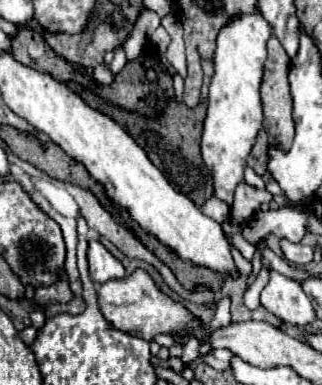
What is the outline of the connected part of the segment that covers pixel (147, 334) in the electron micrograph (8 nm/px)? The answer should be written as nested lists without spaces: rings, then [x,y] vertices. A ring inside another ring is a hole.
[[[137,269],[125,279],[103,283],[97,291],[97,301],[99,301],[99,311],[103,313],[105,321],[113,329],[119,329],[131,335],[135,333],[137,337],[143,337],[147,341],[151,341],[159,333],[171,333],[181,327],[193,329],[193,335],[197,337],[203,335],[203,327],[199,325],[199,321],[191,317],[191,313],[183,305],[175,303],[165,293],[161,293],[157,285],[153,283],[153,279],[149,277],[149,273],[145,273],[143,269]]]

